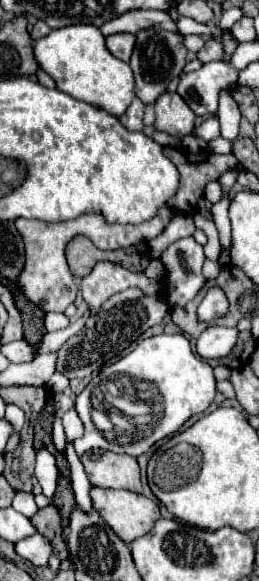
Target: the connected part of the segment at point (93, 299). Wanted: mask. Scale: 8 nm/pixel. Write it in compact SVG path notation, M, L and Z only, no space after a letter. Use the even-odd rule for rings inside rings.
M109 261L97 263L95 269L83 277L83 283L81 283L83 299L91 309L97 309L111 295L125 291L129 287L139 287L145 295L155 295L159 291L157 281L145 277L143 273L127 271L125 267Z

